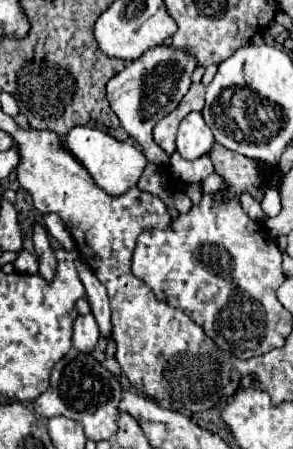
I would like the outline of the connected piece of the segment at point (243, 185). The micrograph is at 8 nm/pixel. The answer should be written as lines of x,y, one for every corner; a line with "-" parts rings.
218,142
212,146
210,158
214,162
216,174
220,174
226,184
222,192
232,194
236,200
240,200
242,192
248,192
260,202
264,192
272,188
272,182
268,180
274,176
274,168
270,168
262,160
254,160
232,152

